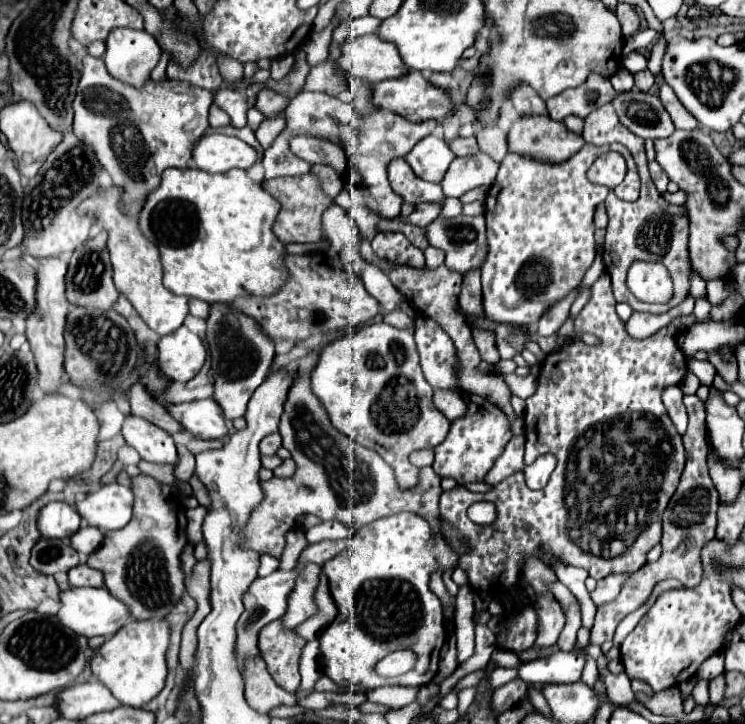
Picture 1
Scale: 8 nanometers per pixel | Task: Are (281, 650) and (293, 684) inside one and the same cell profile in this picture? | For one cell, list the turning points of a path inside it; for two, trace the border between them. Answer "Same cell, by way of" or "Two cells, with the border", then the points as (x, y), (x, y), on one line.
Same cell, by way of (282, 666)

